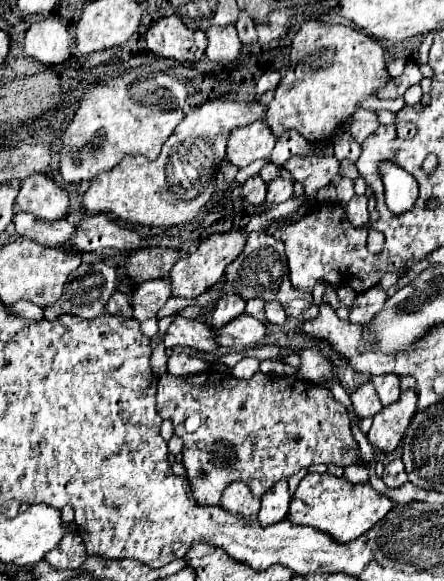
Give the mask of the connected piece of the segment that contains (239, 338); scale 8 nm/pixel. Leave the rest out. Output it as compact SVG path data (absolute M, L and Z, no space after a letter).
M247 313L237 317L237 321L231 321L229 325L225 325L225 329L215 331L217 343L233 351L255 347L265 339L265 335L267 335L267 325Z

